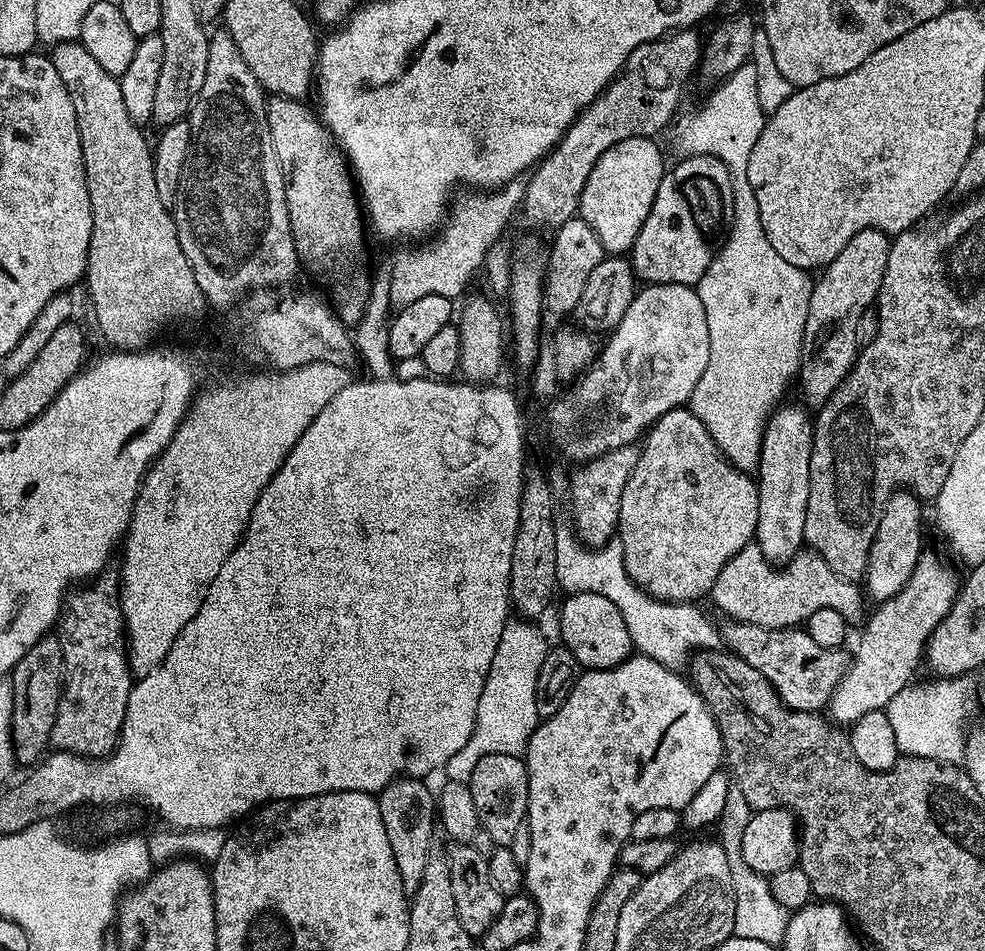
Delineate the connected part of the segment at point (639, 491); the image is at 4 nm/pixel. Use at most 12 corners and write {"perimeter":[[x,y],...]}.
{"perimeter":[[687,407],[622,490],[626,574],[699,601],[753,543],[757,481]]}

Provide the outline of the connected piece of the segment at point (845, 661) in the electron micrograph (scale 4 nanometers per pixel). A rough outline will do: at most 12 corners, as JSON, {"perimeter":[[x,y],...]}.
{"perimeter":[[725,623],[723,647],[794,712],[827,709],[844,648],[803,627]]}

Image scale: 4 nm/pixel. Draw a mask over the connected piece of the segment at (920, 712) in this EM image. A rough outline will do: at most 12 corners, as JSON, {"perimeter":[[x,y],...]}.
{"perimeter":[[959,679],[913,682],[886,711],[905,757],[959,765]]}

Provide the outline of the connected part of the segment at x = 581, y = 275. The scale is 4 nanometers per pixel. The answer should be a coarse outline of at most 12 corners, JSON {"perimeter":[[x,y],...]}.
{"perimeter":[[585,220],[555,229],[545,259],[544,307],[571,315],[606,259]]}

